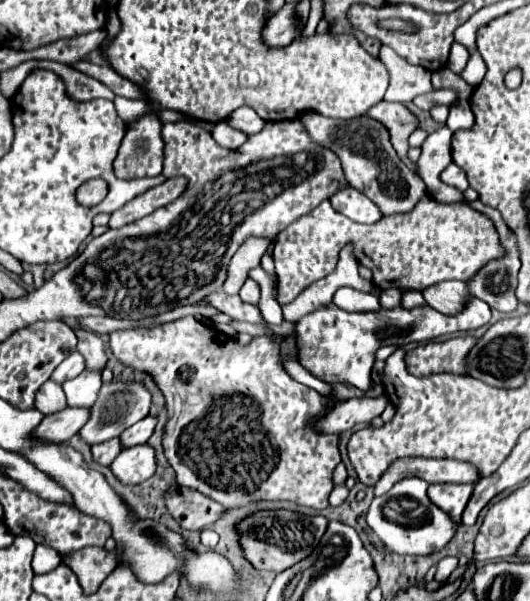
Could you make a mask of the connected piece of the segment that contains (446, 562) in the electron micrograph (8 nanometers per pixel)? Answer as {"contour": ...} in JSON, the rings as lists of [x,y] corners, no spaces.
{"contour":[[[442,558],[440,562],[438,562],[438,568],[436,568],[436,580],[446,580],[452,572],[454,572],[454,568],[458,566],[458,558]]]}

